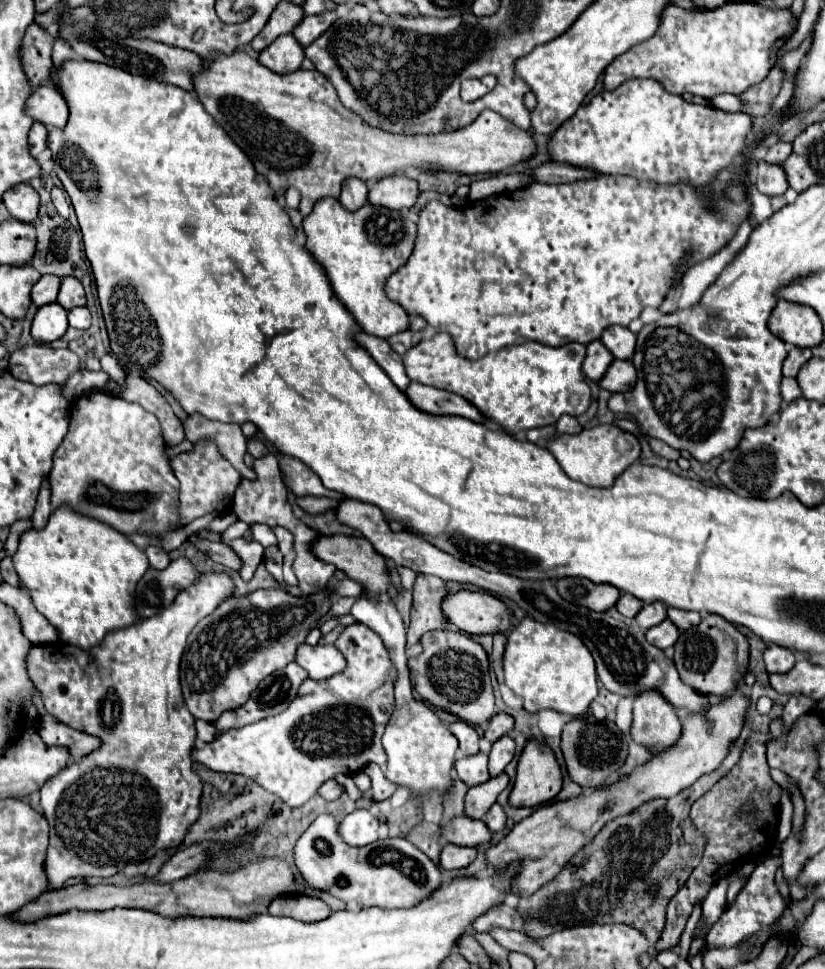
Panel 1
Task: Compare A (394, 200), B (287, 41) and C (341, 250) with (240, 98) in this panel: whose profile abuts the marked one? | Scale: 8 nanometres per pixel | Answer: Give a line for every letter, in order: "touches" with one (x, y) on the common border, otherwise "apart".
A: touches (385, 175)
B: touches (276, 71)
C: touches (318, 200)

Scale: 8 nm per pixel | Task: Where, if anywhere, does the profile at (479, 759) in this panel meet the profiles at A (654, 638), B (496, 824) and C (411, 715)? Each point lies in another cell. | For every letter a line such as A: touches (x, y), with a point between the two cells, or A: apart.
A: apart
B: apart
C: touches (453, 765)

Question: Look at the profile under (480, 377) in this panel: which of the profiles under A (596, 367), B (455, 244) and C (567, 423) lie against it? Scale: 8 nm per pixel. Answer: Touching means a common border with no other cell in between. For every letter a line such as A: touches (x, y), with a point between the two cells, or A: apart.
A: touches (582, 362)
B: touches (506, 346)
C: touches (563, 415)

